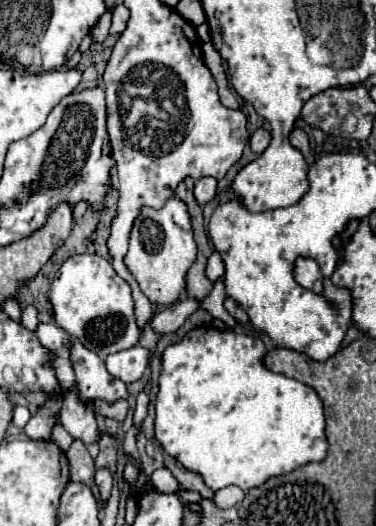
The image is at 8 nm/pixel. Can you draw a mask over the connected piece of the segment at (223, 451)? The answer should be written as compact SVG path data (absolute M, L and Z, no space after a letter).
M196 327L190 333L184 335L184 339L180 343L174 343L170 347L166 347L164 355L162 355L162 373L160 373L160 381L158 381L158 397L156 397L156 419L154 419L154 429L156 429L156 439L162 445L162 449L176 457L186 469L196 471L204 477L204 483L212 489L218 491L222 487L228 485L236 485L242 491L248 491L256 485L264 485L264 481L268 481L270 477L280 477L284 473L290 473L306 463L314 463L314 461L322 461L326 457L326 449L328 449L328 441L324 435L324 407L322 407L322 399L316 395L316 391L296 379L290 379L286 375L280 373L272 373L270 369L264 367L264 355L266 355L266 345L262 343L262 339L258 337L248 337L248 335L238 335L238 333L230 333L230 331L218 331L216 327Z

